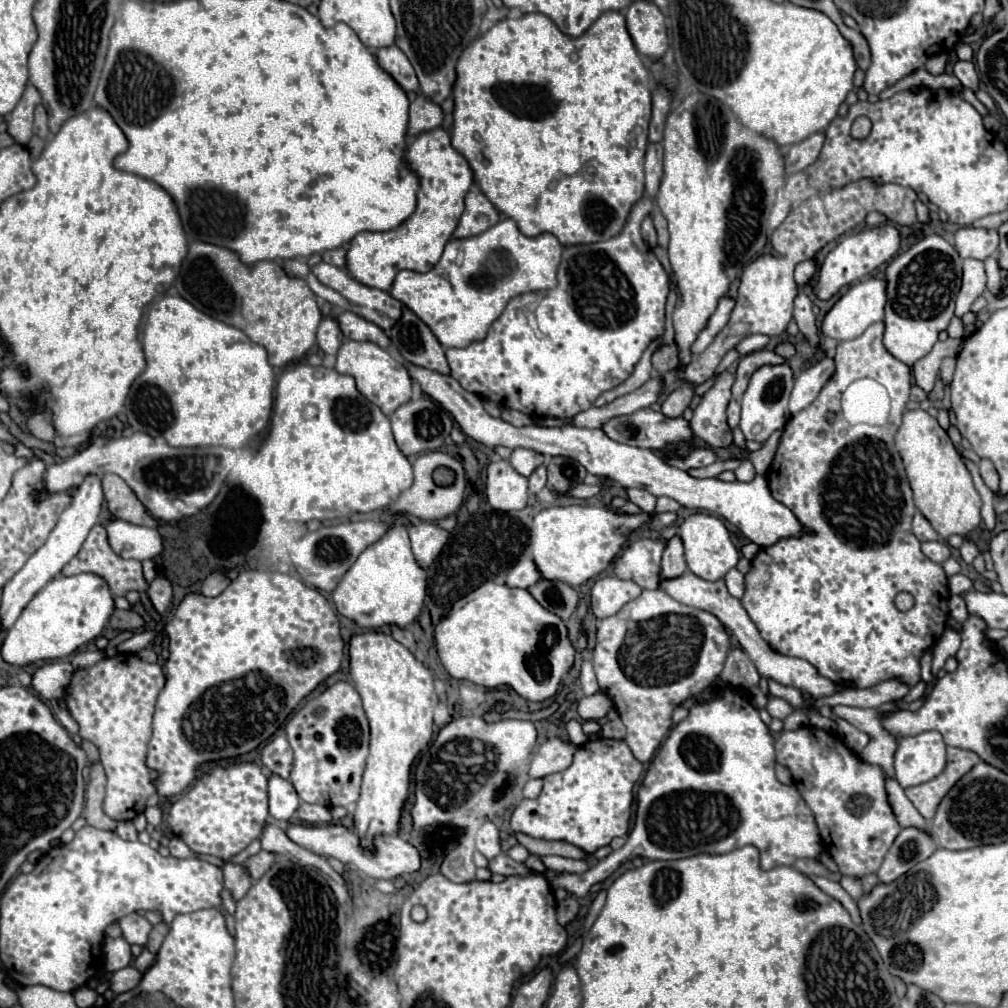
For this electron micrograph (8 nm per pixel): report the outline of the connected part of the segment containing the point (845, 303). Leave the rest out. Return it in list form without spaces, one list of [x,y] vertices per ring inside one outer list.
[[[867,278],[861,280],[857,284],[853,284],[847,294],[843,294],[837,304],[827,312],[825,320],[823,320],[823,334],[843,342],[843,340],[853,340],[857,336],[861,336],[871,324],[879,322],[885,318],[885,302],[887,302],[887,282],[883,278]]]

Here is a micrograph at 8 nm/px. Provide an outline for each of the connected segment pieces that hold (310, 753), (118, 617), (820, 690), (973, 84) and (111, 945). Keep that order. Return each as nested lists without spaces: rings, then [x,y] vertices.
[[[337,682],[331,688],[327,688],[321,696],[309,700],[303,708],[296,710],[289,717],[285,724],[285,734],[295,752],[291,784],[303,802],[323,804],[327,808],[349,806],[357,802],[361,776],[365,770],[365,758],[369,754],[369,724],[361,706],[361,698],[351,684]]]
[[[117,610],[109,622],[115,630],[139,630],[145,622],[135,610]]]
[[[685,572],[685,576],[679,576],[677,580],[665,580],[659,584],[661,590],[665,590],[671,598],[675,598],[677,602],[681,604],[687,604],[687,606],[693,606],[693,608],[699,608],[699,610],[705,610],[705,612],[711,612],[713,616],[717,616],[721,620],[721,624],[725,628],[729,628],[733,632],[733,636],[739,640],[741,648],[747,652],[747,656],[751,658],[751,662],[755,664],[755,668],[759,670],[759,674],[767,680],[775,680],[783,686],[793,686],[793,688],[799,688],[803,692],[809,692],[813,698],[817,696],[829,696],[829,694],[835,694],[835,684],[829,680],[829,678],[823,678],[817,674],[817,670],[801,660],[801,658],[791,658],[791,656],[783,656],[783,654],[777,654],[775,650],[769,648],[769,644],[761,638],[757,626],[751,622],[751,618],[747,616],[743,604],[739,598],[733,598],[727,588],[725,588],[725,582],[723,580],[717,580],[717,582],[707,582],[707,580],[701,580],[699,576],[693,576],[693,572]]]
[[[957,62],[953,68],[953,74],[959,78],[963,88],[969,88],[973,92],[979,90],[979,78],[977,78],[973,62]]]
[[[105,938],[105,968],[109,972],[127,968],[131,960],[131,946],[123,938]]]

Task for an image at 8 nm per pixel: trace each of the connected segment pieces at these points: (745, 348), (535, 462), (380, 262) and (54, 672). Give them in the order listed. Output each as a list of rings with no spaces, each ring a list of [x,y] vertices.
[[[751,334],[751,336],[745,336],[737,346],[735,350],[741,354],[741,356],[747,356],[751,352],[757,352],[757,350],[763,350],[767,344],[769,344],[769,336],[765,334]]]
[[[515,448],[513,454],[511,454],[511,458],[509,458],[509,464],[511,464],[521,476],[529,478],[529,476],[533,474],[533,470],[543,464],[543,460],[545,460],[545,458],[543,458],[541,454],[537,454],[537,452],[533,452],[533,450]]]
[[[441,126],[421,132],[413,140],[407,150],[407,164],[421,182],[417,190],[417,210],[395,230],[357,234],[347,252],[347,270],[351,276],[365,286],[385,292],[391,290],[397,272],[429,272],[437,264],[463,214],[465,196],[475,182],[469,162],[451,146],[451,136]]]
[[[69,660],[47,662],[35,670],[33,680],[31,680],[31,690],[47,702],[59,700],[59,698],[63,698],[73,672],[75,672],[75,668],[71,666]]]

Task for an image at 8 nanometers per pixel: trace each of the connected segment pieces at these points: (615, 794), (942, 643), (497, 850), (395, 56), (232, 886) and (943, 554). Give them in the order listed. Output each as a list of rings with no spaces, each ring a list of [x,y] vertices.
[[[595,738],[577,748],[571,766],[565,772],[557,772],[543,780],[541,796],[535,800],[521,800],[511,816],[511,828],[533,838],[547,841],[568,841],[579,846],[587,854],[593,854],[601,846],[607,846],[613,838],[629,832],[633,786],[643,772],[643,764],[633,758],[627,742],[611,738]]]
[[[949,628],[943,632],[941,640],[935,644],[935,648],[933,648],[933,664],[931,664],[933,680],[931,680],[931,682],[929,682],[929,686],[925,688],[925,690],[927,690],[927,692],[925,692],[925,696],[933,690],[935,680],[937,680],[937,672],[943,668],[945,660],[947,660],[949,656],[955,656],[955,654],[957,654],[959,644],[961,644],[961,636],[959,636],[957,632],[953,632],[953,630],[949,630]]]
[[[487,822],[477,832],[477,850],[487,858],[493,860],[503,852],[501,850],[500,828],[494,822]]]
[[[389,46],[389,48],[379,48],[375,52],[379,66],[393,76],[393,80],[405,90],[405,92],[413,92],[419,88],[419,80],[417,74],[409,62],[409,58],[397,48],[397,46]]]
[[[225,862],[223,864],[223,874],[225,874],[225,888],[231,892],[233,900],[235,902],[241,900],[253,884],[253,878],[249,876],[249,870],[243,864]]]
[[[941,540],[923,542],[923,544],[921,544],[921,550],[923,550],[923,554],[925,554],[929,560],[933,560],[933,562],[937,562],[937,564],[945,562],[945,560],[951,556],[949,544],[945,544],[945,542],[941,542]]]

